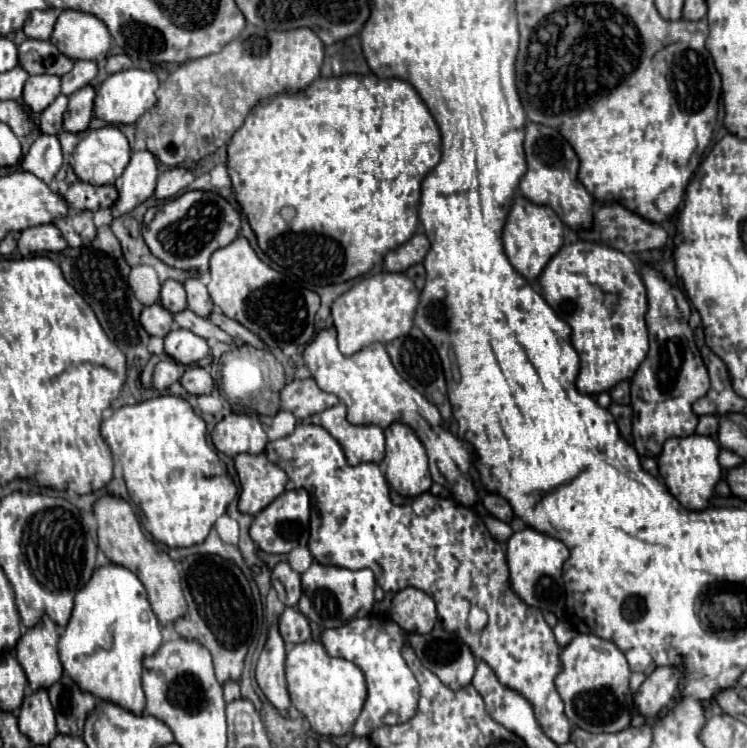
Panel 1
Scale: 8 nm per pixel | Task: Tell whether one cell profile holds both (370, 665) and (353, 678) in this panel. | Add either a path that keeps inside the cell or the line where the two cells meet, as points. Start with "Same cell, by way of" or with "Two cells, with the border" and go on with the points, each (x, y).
Two cells, with the border (321, 641), (330, 653), (330, 656), (346, 658), (346, 660), (354, 662), (364, 673), (368, 695), (362, 713), (358, 716), (352, 732)

